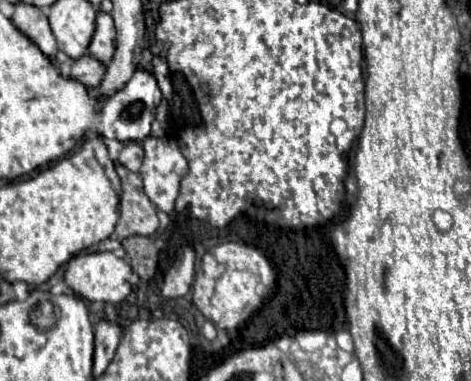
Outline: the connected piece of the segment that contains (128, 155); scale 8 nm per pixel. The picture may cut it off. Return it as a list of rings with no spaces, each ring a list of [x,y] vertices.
[[[135,141],[125,143],[125,147],[119,153],[119,163],[125,165],[129,171],[137,173],[139,167],[141,167],[141,161],[143,161],[143,147],[141,147],[141,143],[135,143]]]

